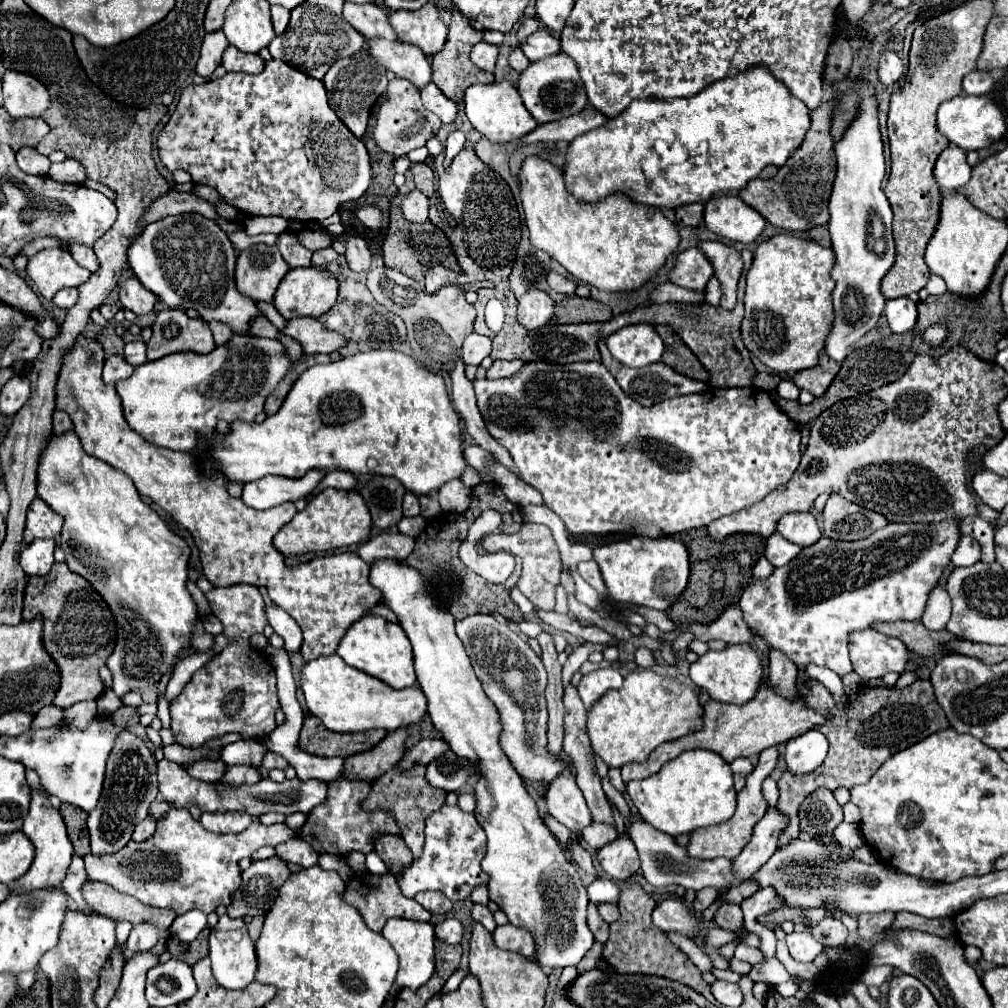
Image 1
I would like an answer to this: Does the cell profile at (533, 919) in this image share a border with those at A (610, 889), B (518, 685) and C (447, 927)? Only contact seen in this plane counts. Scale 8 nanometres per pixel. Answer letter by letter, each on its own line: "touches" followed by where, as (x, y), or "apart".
A: touches (587, 894)
B: touches (490, 700)
C: apart

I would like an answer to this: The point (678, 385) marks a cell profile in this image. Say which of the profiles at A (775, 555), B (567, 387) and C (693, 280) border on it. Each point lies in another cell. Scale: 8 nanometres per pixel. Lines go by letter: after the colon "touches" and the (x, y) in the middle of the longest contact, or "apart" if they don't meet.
A: apart
B: touches (638, 401)
C: apart

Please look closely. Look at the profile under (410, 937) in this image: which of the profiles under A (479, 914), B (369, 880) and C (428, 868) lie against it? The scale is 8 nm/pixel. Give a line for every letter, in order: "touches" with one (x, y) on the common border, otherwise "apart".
A: apart
B: touches (405, 919)
C: apart

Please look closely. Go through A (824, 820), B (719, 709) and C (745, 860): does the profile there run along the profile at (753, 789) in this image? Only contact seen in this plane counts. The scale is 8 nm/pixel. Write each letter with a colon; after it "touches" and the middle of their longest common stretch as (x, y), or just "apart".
A: apart
B: touches (771, 745)
C: touches (751, 837)

